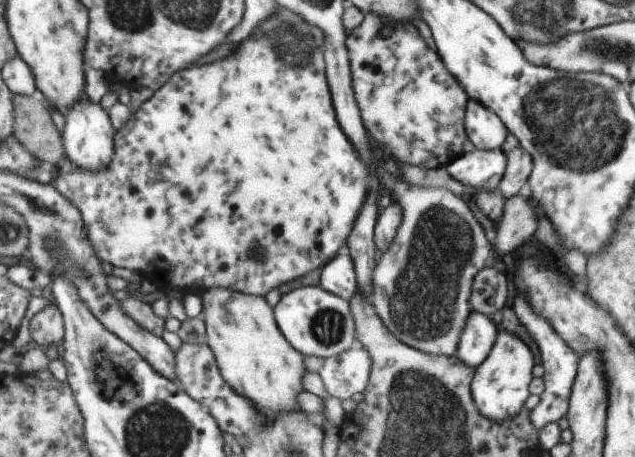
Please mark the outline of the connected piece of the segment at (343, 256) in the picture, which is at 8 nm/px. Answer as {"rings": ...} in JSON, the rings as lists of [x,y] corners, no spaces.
{"rings":[[[343,248],[332,260],[323,265],[318,286],[348,302],[358,292],[358,276],[351,254]]]}

